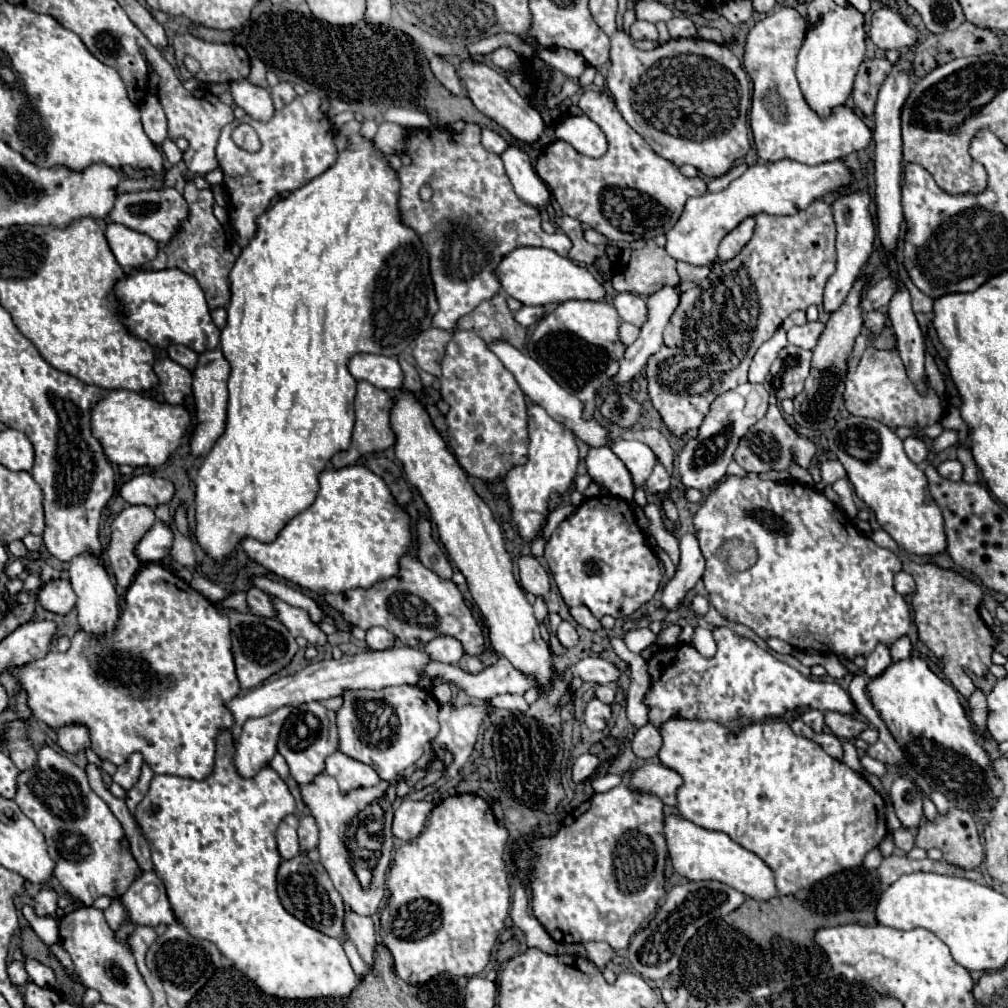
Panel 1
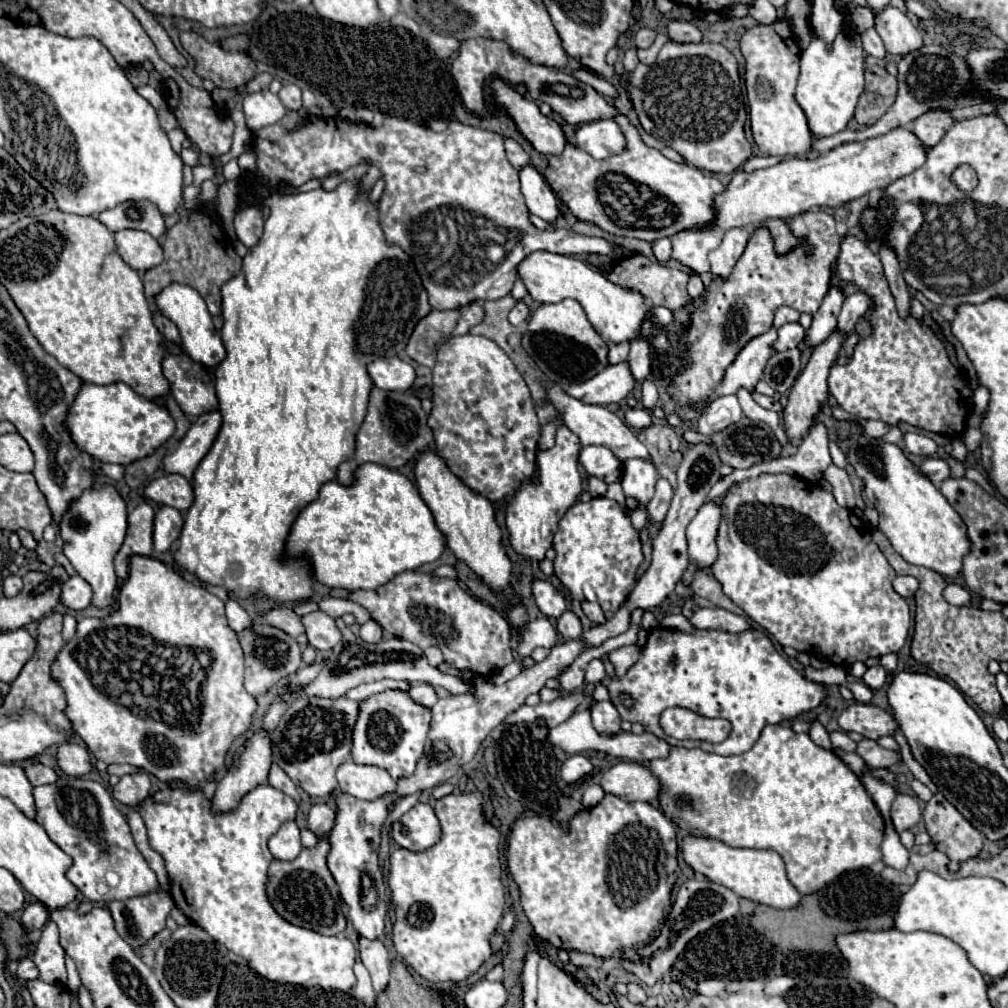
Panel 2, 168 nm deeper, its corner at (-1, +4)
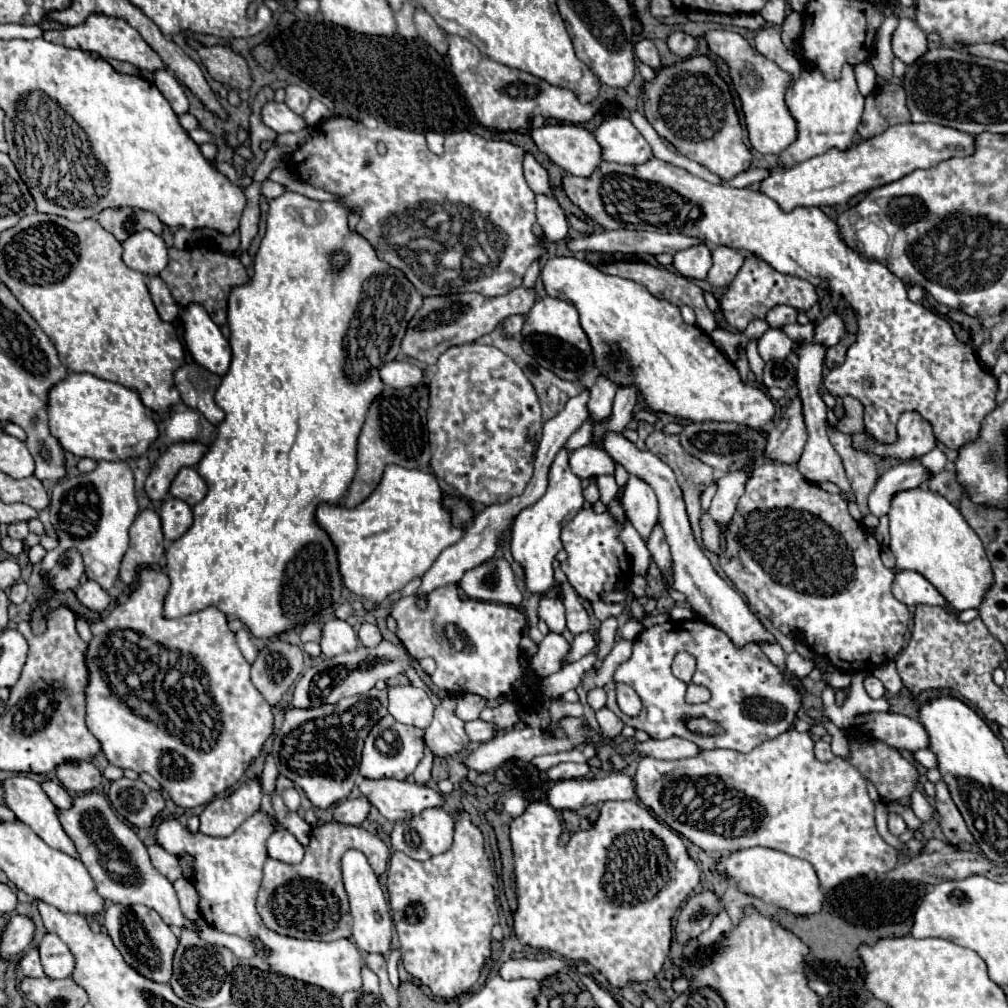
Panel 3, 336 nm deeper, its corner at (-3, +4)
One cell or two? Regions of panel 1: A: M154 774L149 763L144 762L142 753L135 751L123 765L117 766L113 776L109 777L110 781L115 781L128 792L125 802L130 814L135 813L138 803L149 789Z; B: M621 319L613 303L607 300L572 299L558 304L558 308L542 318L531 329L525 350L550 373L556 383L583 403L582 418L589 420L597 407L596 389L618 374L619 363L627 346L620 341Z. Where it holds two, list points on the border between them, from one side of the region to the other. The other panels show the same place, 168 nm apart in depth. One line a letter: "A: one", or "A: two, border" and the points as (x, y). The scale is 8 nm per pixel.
A: two, border (143, 761), (136, 782), (127, 791)
B: one

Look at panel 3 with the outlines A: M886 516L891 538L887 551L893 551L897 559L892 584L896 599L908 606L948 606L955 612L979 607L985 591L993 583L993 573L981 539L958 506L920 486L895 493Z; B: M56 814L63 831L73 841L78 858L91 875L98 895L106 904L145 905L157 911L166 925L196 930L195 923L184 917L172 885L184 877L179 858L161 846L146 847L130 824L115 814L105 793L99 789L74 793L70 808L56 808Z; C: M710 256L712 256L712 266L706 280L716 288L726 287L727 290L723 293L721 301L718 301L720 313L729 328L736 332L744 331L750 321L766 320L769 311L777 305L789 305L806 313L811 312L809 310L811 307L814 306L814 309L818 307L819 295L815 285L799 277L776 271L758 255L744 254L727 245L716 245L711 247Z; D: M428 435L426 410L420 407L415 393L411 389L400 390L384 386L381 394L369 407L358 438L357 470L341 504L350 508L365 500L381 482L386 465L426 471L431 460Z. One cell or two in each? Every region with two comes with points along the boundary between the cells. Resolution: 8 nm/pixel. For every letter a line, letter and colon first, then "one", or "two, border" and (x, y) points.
A: two, border (897, 571), (900, 569), (910, 569), (920, 572), (944, 596), (948, 605)
B: two, border (146, 847), (150, 862), (171, 884)
C: two, border (746, 254), (742, 265), (726, 288)
D: one

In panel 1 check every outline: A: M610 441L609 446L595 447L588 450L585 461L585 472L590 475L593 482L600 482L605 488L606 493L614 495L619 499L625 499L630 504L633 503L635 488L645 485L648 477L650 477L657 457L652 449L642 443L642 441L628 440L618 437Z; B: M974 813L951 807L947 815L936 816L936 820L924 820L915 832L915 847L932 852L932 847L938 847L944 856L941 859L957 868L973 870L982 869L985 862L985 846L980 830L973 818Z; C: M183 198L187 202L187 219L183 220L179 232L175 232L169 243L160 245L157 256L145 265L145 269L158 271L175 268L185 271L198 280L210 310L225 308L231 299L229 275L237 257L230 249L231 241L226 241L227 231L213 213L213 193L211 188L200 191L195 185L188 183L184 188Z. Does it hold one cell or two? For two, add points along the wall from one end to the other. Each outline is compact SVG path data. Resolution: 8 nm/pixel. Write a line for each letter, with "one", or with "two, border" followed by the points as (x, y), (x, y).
A: two, border (610, 445), (611, 450), (628, 469), (635, 487)
B: one
C: one

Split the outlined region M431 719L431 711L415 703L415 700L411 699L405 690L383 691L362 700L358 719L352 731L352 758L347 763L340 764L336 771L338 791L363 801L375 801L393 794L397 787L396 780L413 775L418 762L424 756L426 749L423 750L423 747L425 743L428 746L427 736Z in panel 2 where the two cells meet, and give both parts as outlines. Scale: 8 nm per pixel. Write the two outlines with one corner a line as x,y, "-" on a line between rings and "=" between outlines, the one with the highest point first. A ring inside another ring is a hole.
388,690
366,697
360,704
358,719
352,731
352,761
356,765
372,765
387,770
393,780
413,775
426,752
426,749
423,750
425,743
428,746
431,719
431,711
415,703
405,690
=
352,759
336,771
338,791
363,801
375,801
395,792
397,783
387,770
372,765
356,765

